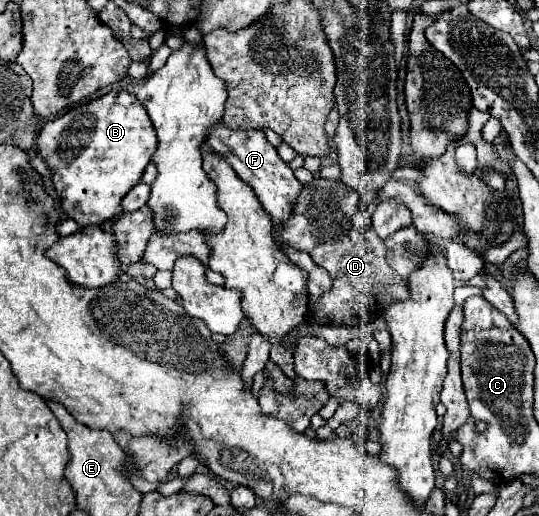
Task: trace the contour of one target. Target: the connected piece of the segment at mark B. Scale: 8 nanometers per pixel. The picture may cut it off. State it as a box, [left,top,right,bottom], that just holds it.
[35,91,157,225]

